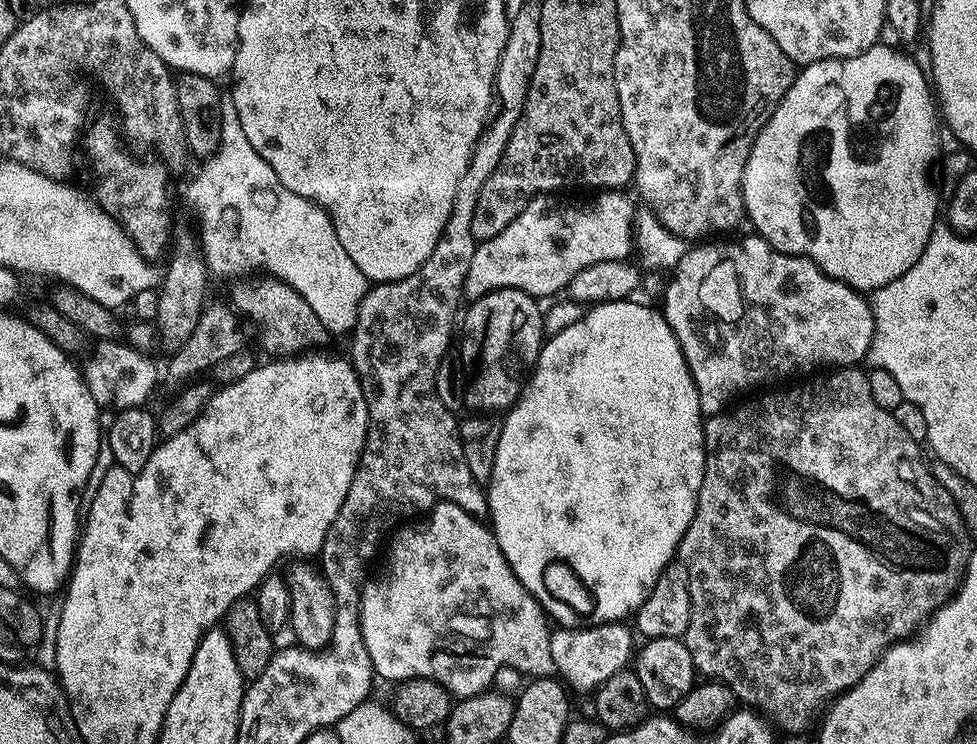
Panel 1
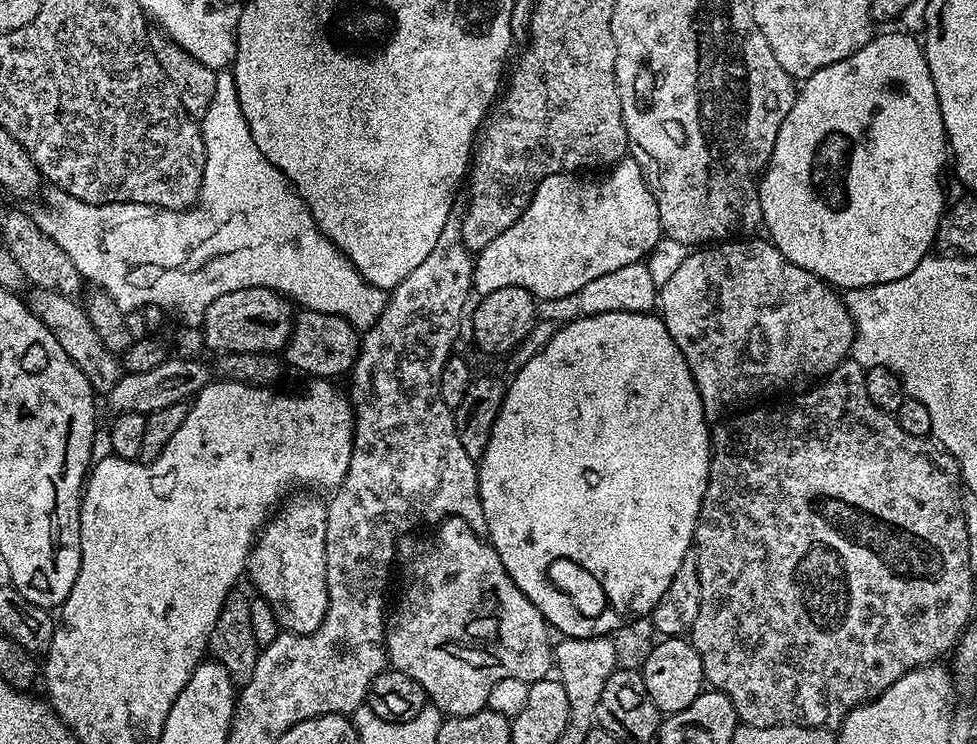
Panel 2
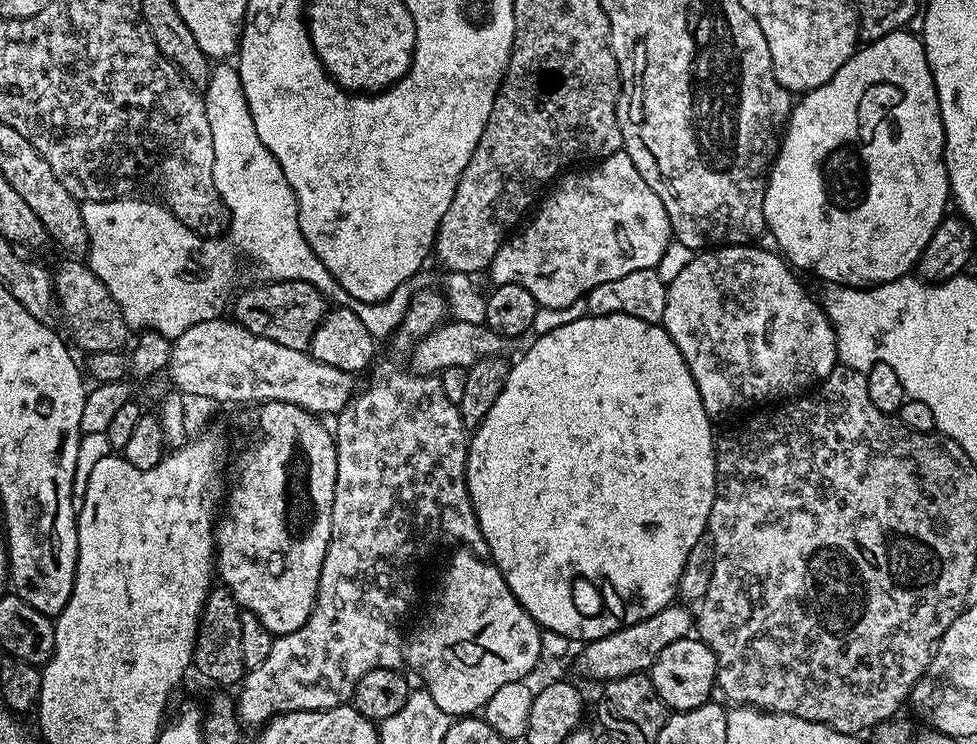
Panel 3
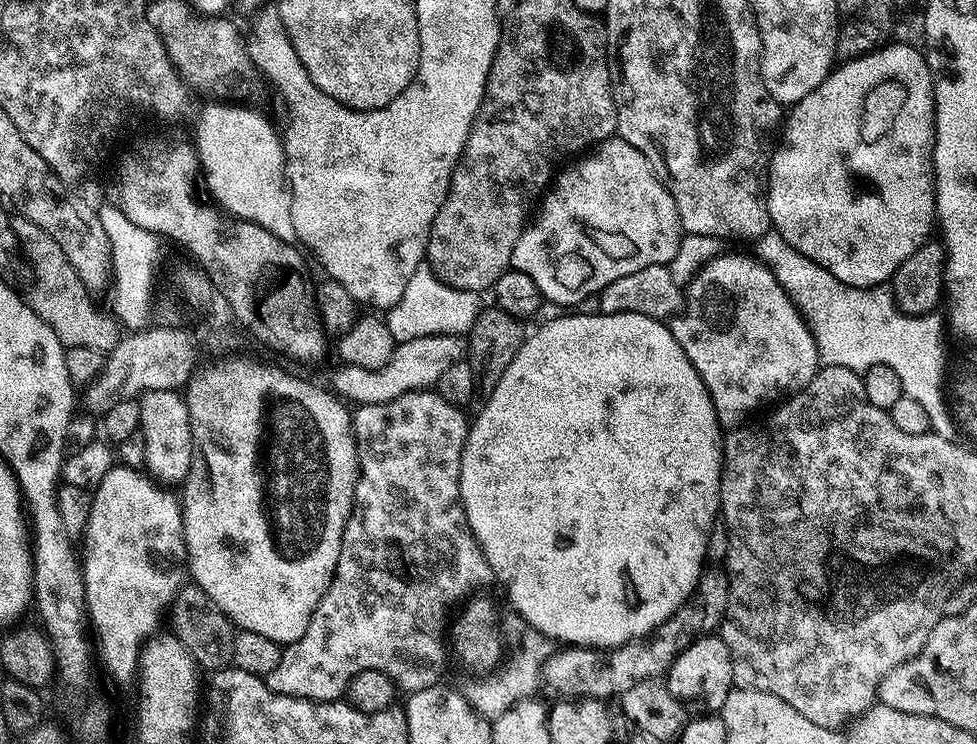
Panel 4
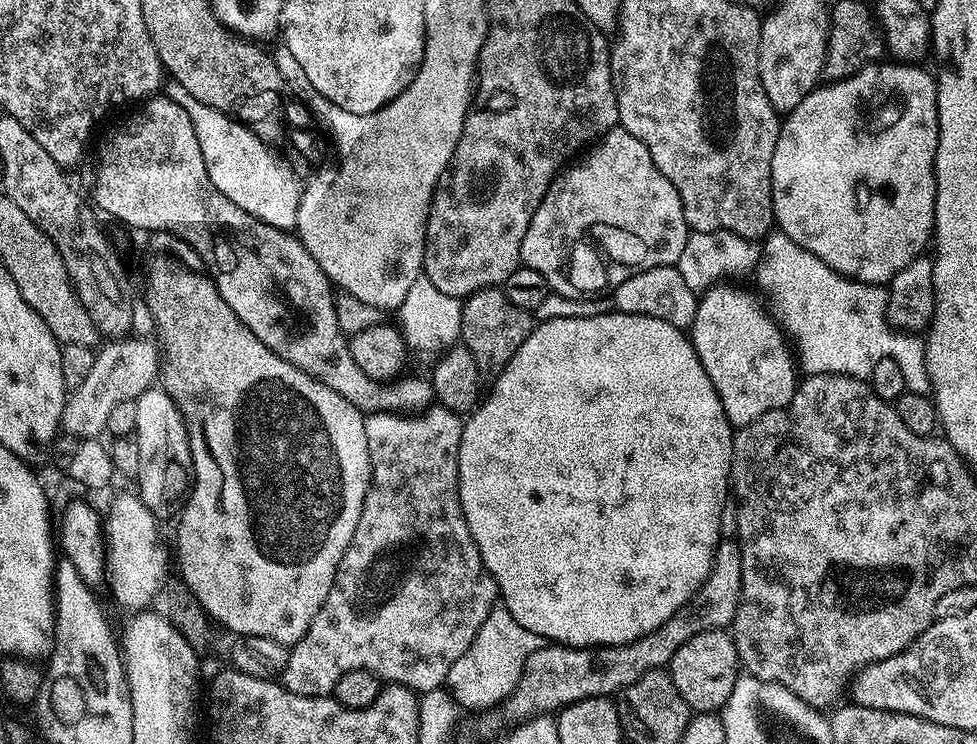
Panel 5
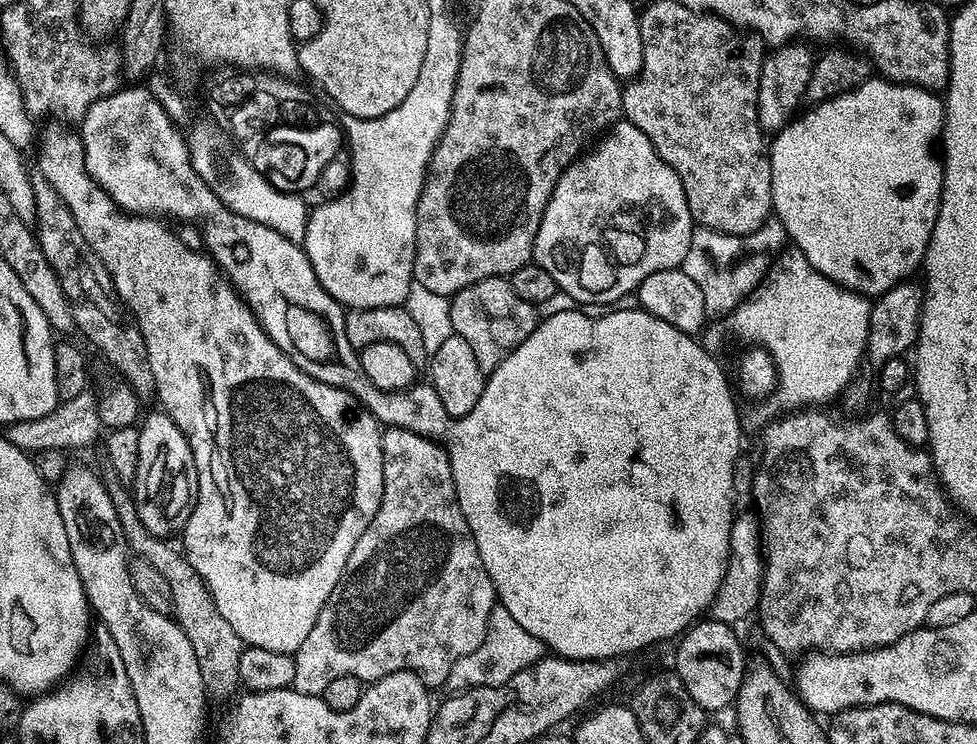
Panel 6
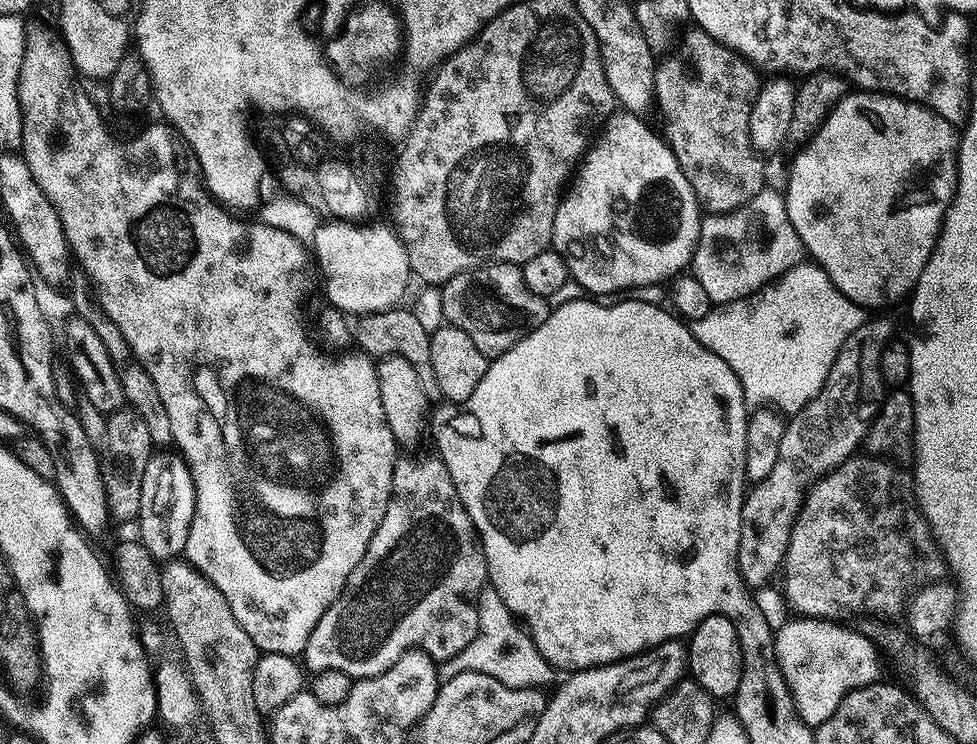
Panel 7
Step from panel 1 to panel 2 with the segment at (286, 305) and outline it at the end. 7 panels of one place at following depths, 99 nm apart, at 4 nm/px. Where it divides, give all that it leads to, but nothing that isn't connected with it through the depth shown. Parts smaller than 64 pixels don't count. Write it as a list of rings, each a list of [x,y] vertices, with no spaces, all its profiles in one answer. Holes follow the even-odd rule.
[[[304,310],[293,319],[292,333],[282,349],[282,356],[298,371],[309,372],[309,377],[336,378],[332,376],[340,376],[343,372],[344,375],[351,373],[356,365],[356,356],[360,353],[360,342],[357,329],[353,328],[348,320],[334,314]]]

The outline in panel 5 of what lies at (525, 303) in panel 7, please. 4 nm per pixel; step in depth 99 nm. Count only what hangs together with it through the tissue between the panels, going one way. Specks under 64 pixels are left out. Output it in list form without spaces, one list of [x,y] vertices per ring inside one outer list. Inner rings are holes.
[[[500,286],[478,290],[463,301],[463,306],[460,340],[463,347],[474,354],[481,381],[488,386],[495,385],[510,358],[514,358],[518,346],[522,346],[522,342],[526,342],[531,334],[534,327],[533,313],[529,309],[514,306]]]

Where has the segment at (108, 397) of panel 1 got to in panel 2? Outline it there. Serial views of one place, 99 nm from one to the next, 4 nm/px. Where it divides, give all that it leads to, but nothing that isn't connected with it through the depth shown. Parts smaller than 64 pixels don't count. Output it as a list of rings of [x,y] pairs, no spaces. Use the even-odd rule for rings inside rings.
[[[33,287],[27,293],[26,303],[29,310],[50,330],[50,334],[54,334],[54,338],[58,338],[58,346],[62,346],[62,350],[66,350],[66,358],[70,358],[70,362],[74,362],[74,366],[78,366],[78,370],[82,370],[82,374],[86,374],[86,382],[90,382],[93,393],[108,393],[114,386],[114,382],[120,380],[122,360],[117,353],[105,346],[102,338],[98,338],[98,330],[94,330],[83,307],[73,297],[64,296],[54,289],[37,287]]]

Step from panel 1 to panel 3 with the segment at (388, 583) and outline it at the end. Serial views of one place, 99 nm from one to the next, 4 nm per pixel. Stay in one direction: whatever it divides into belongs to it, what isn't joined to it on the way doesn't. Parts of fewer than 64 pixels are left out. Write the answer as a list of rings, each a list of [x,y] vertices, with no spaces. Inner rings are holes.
[[[456,550],[449,556],[452,557],[449,558],[448,565],[445,566],[444,573],[440,576],[440,585],[432,592],[432,601],[428,604],[428,617],[425,618],[424,625],[413,636],[409,635],[407,637],[406,664],[407,667],[412,667],[420,675],[421,682],[419,683],[424,690],[429,692],[430,697],[434,698],[436,705],[451,718],[459,718],[470,716],[483,710],[486,702],[490,702],[490,698],[494,698],[494,693],[501,686],[506,686],[506,682],[527,681],[529,679],[528,675],[535,670],[536,663],[542,660],[540,651],[542,629],[534,618],[530,618],[530,614],[526,614],[526,610],[520,605],[518,598],[514,598],[510,586],[506,586],[506,578],[502,578],[502,574],[498,571],[496,565],[492,563],[491,559],[475,556],[473,552],[467,550]]]

